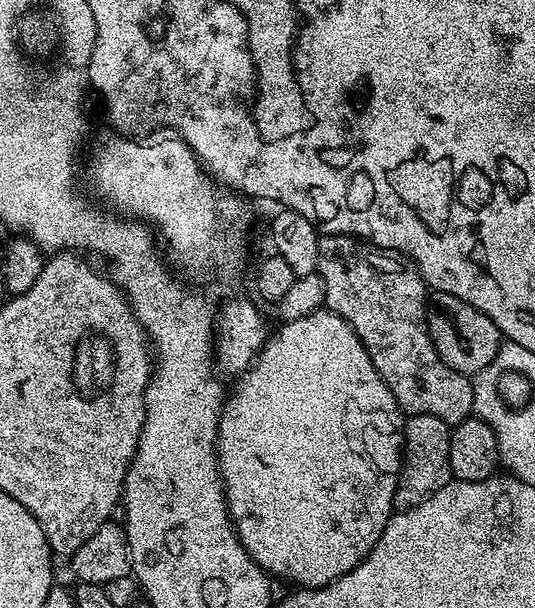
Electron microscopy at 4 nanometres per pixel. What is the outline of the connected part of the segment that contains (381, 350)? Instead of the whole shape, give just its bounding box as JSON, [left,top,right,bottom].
[316,235,473,426]

